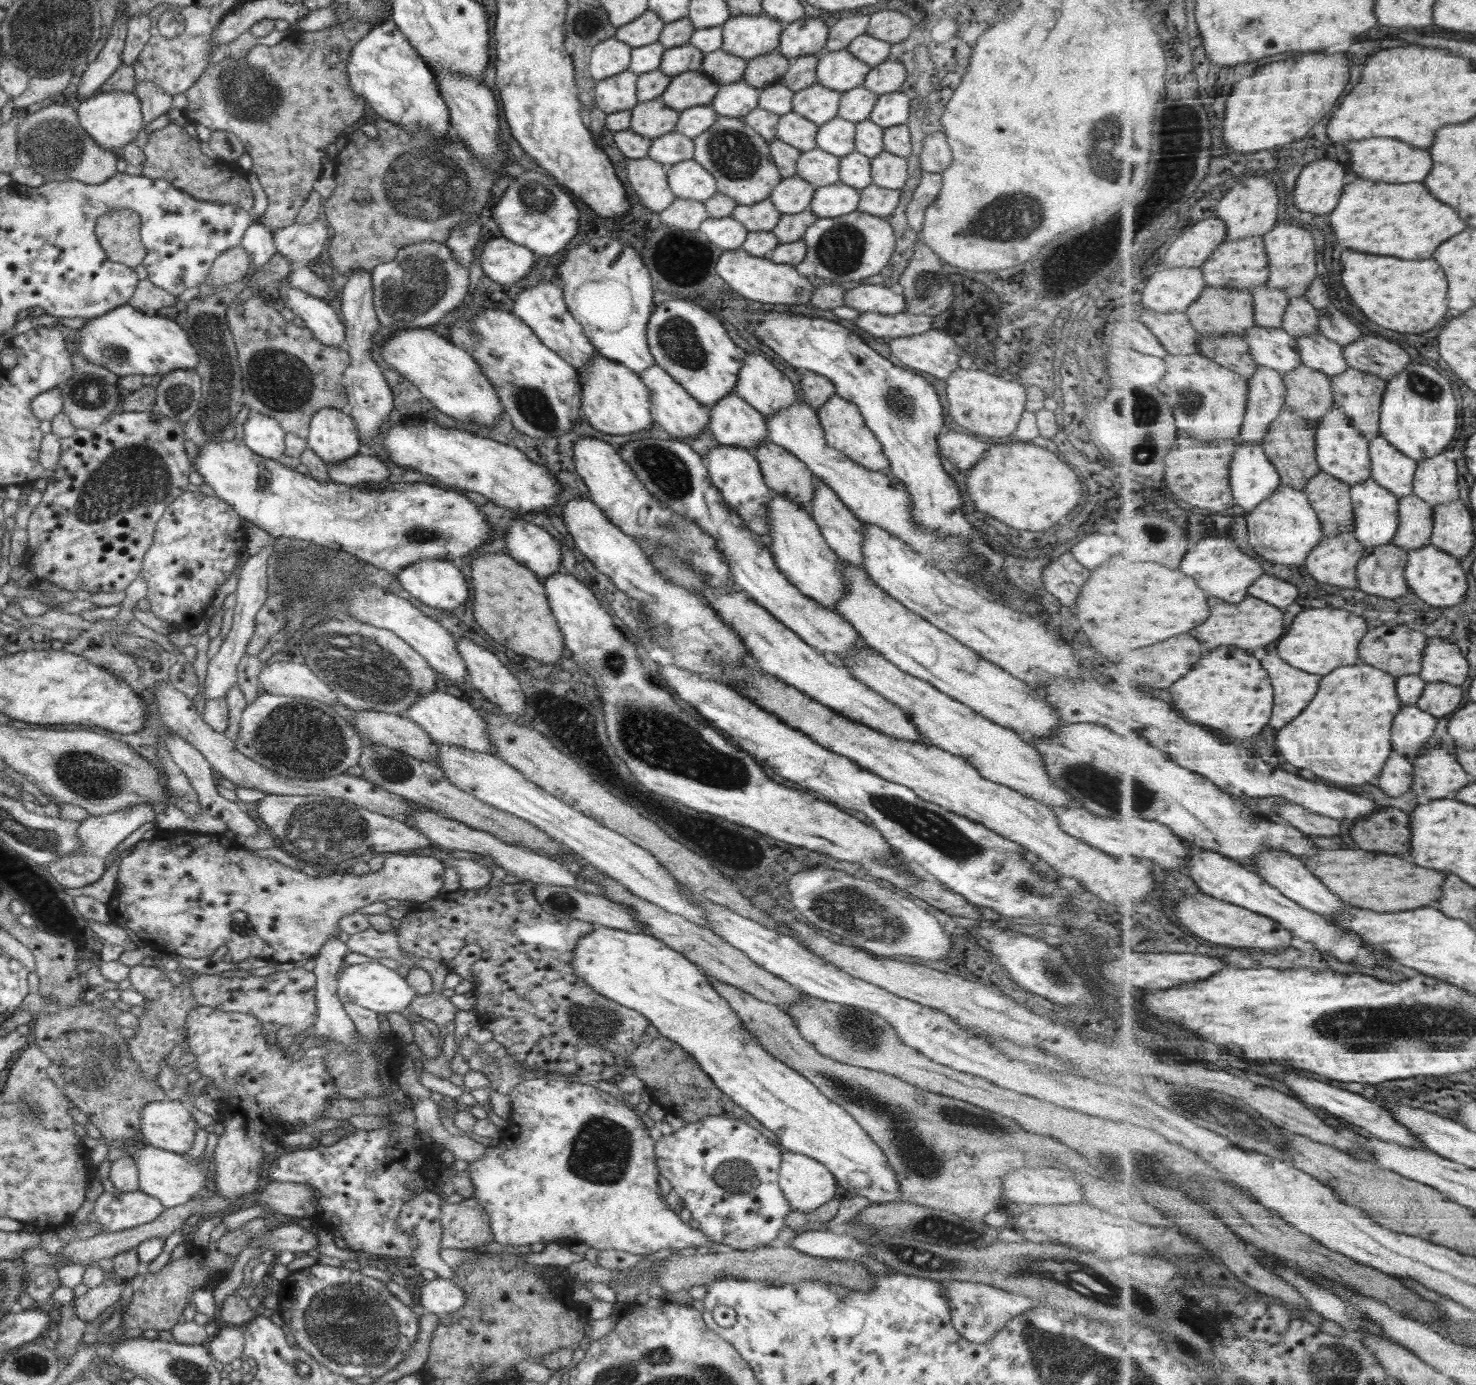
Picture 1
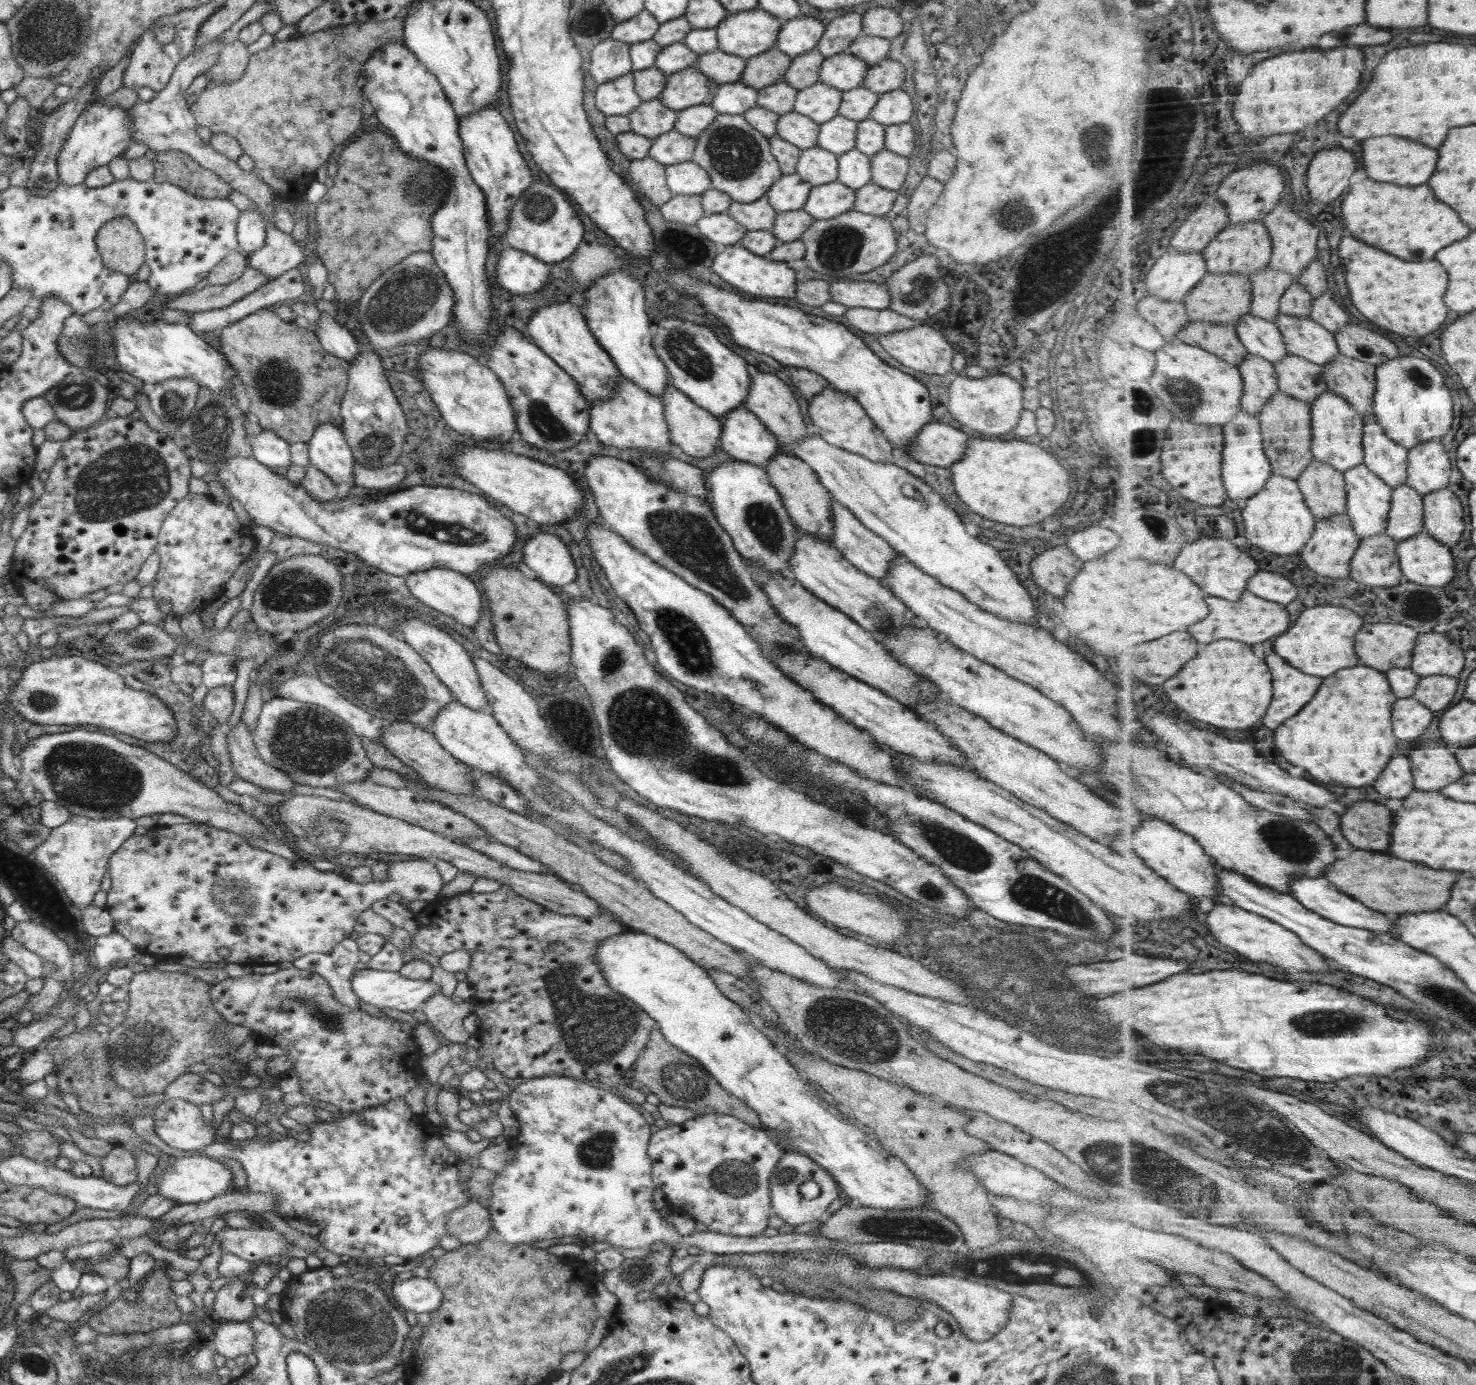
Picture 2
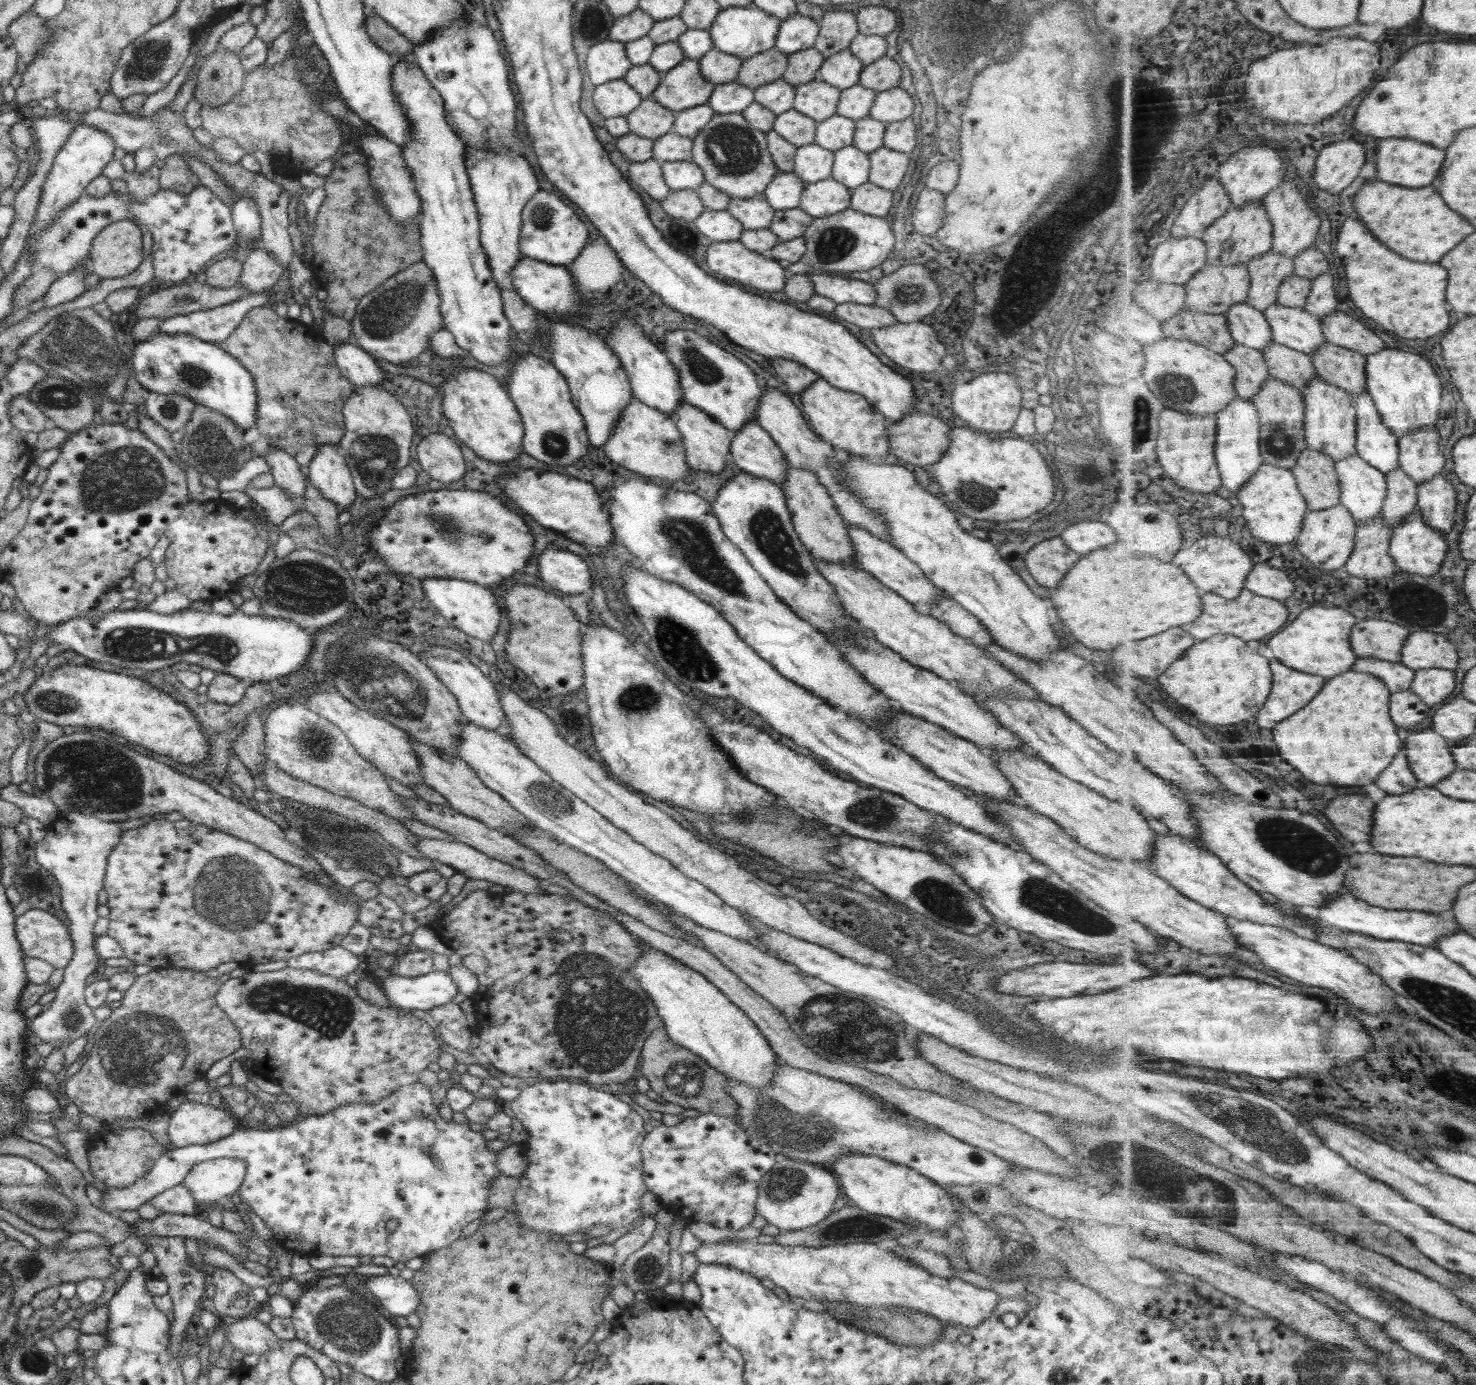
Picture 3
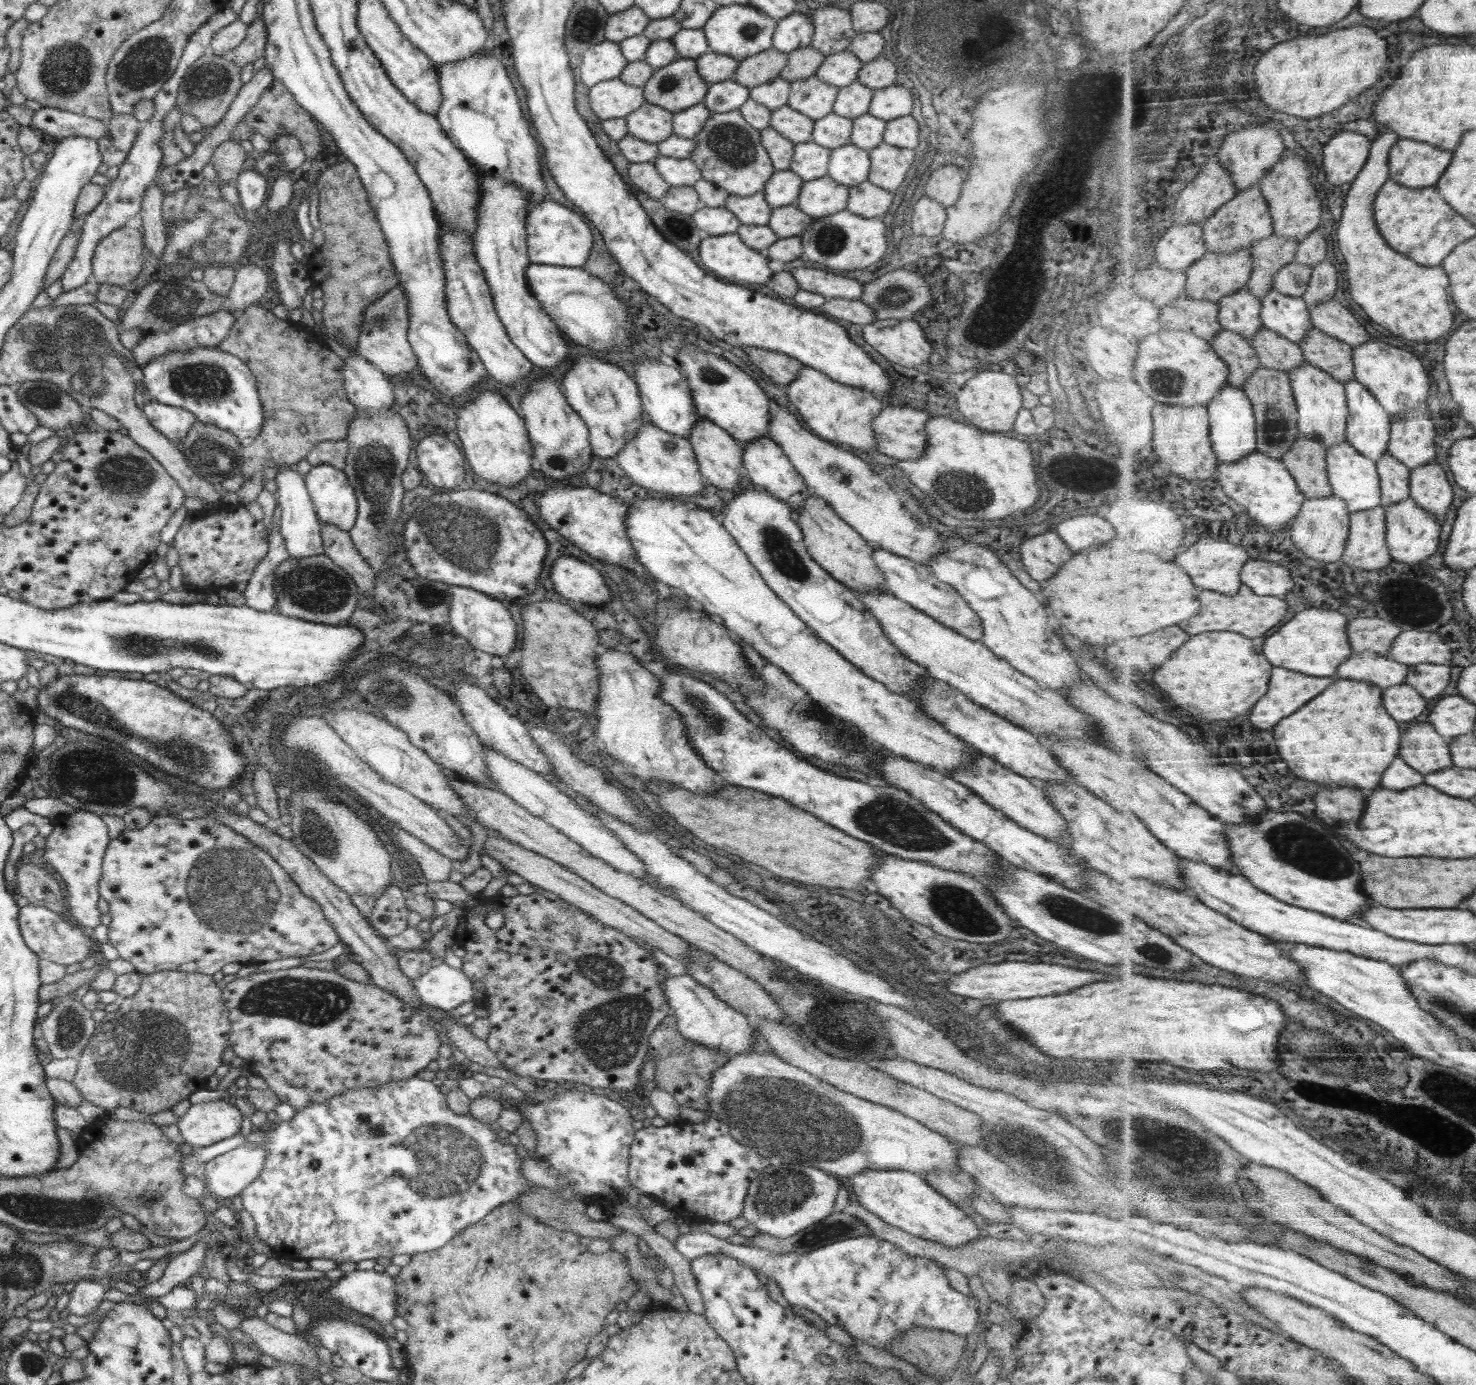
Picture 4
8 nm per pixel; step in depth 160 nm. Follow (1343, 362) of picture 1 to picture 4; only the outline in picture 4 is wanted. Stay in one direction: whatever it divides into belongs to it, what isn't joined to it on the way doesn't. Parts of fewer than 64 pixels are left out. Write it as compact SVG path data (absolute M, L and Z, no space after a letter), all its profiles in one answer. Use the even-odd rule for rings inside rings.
M1274 288L1263 298L1261 317L1266 327L1299 344L1315 327L1309 306L1304 297L1293 297Z

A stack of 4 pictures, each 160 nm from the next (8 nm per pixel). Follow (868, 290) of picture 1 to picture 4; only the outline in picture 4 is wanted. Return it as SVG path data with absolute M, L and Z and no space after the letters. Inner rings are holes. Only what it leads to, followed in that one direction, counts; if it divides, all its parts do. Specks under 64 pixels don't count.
M809 267L793 268L790 271L799 288L821 294L828 299L847 298L860 301L863 294L863 285L851 278Z

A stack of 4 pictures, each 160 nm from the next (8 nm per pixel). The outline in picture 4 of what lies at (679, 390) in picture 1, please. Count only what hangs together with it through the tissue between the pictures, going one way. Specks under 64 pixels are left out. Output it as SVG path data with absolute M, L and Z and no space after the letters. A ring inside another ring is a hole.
M700 417L692 429L688 440L691 442L700 474L704 481L720 490L739 490L742 467L743 445L732 438L723 428L716 426L711 420Z

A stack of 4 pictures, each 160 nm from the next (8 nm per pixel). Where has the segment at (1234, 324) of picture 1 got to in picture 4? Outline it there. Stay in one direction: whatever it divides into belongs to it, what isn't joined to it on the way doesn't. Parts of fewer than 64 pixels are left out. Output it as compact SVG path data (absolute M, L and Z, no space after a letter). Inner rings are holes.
M1246 247L1234 254L1227 255L1209 250L1203 259L1187 270L1189 281L1186 294L1198 300L1211 300L1218 303L1228 295L1248 287L1253 272L1252 248Z

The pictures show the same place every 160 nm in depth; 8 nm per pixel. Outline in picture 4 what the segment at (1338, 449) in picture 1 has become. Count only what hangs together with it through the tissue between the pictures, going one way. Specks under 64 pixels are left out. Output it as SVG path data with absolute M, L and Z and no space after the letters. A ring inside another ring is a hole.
M1306 362L1302 367L1289 372L1299 403L1299 429L1302 434L1310 435L1314 440L1327 445L1328 449L1347 440L1347 430L1351 418L1347 385L1336 380L1332 375L1311 362Z

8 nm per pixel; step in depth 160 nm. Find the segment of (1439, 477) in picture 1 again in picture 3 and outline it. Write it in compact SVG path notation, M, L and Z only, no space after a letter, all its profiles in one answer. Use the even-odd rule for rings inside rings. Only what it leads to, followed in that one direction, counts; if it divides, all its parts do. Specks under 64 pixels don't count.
M1428 425L1401 438L1401 467L1418 483L1435 479L1446 466L1446 456L1440 450L1443 433L1440 430L1441 426Z

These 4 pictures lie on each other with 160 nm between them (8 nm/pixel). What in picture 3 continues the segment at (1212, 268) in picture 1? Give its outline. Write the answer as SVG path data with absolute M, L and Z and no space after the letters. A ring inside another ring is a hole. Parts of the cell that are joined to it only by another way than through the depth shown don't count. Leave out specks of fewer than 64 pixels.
M1248 203L1246 207L1234 207L1227 216L1208 228L1202 238L1209 248L1207 264L1215 267L1231 267L1250 264L1254 258L1266 255L1275 247L1275 224L1264 204Z

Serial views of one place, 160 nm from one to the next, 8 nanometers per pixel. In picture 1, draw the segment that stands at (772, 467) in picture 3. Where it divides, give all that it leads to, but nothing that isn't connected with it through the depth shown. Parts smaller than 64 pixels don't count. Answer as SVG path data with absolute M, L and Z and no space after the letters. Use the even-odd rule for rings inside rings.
M734 392L710 409L708 427L719 444L740 447L756 456L757 446L767 438L767 418Z

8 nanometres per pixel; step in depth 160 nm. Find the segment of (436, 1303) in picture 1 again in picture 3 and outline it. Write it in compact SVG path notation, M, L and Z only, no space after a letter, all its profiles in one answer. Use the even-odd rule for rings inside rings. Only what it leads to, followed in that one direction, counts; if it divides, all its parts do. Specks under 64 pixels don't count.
M379 1275L368 1277L364 1284L390 1314L408 1316L420 1308L420 1295L408 1280L398 1276Z

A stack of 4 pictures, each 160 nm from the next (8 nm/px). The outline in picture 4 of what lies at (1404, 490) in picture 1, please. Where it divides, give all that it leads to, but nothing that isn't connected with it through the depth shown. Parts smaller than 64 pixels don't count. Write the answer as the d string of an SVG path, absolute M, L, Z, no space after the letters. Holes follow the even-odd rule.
M1350 380L1347 382L1347 397L1351 407L1350 424L1347 430L1347 440L1350 441L1361 453L1372 457L1377 462L1390 453L1394 416L1380 402L1375 395L1362 382Z

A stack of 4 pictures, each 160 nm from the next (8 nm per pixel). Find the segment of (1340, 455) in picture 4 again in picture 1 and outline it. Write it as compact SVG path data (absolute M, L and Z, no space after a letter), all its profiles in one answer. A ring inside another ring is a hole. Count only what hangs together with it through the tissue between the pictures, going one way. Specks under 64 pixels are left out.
M1374 478L1367 480L1366 483L1355 484L1352 492L1357 520L1355 531L1360 542L1367 548L1395 544L1400 528L1401 497Z

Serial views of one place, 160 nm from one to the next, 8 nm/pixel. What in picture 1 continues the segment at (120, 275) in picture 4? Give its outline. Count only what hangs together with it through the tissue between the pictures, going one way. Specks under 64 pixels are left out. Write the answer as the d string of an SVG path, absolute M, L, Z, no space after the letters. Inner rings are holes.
M116 209L97 217L95 235L108 260L135 269L147 250L141 241L140 216L130 209Z

